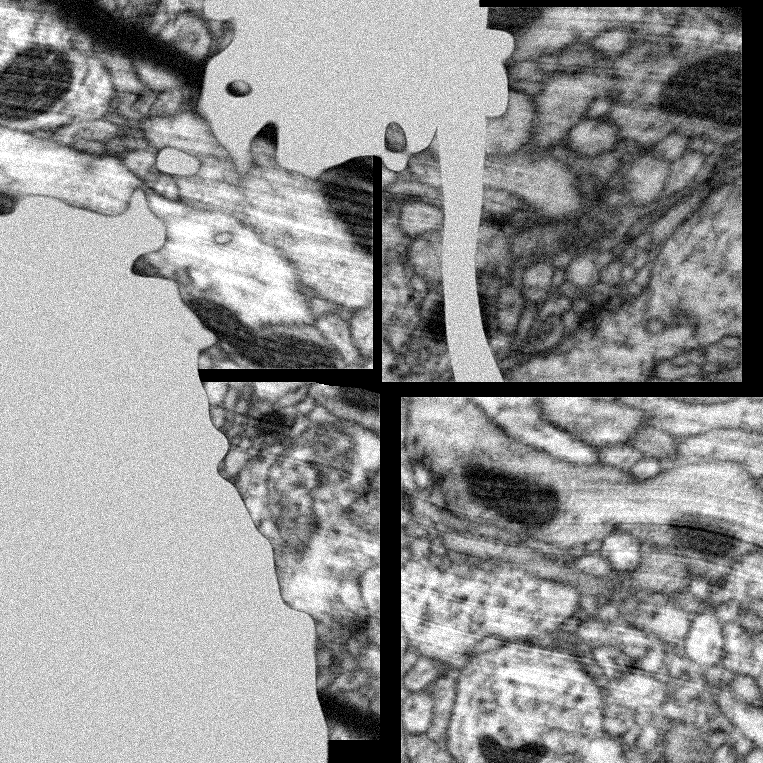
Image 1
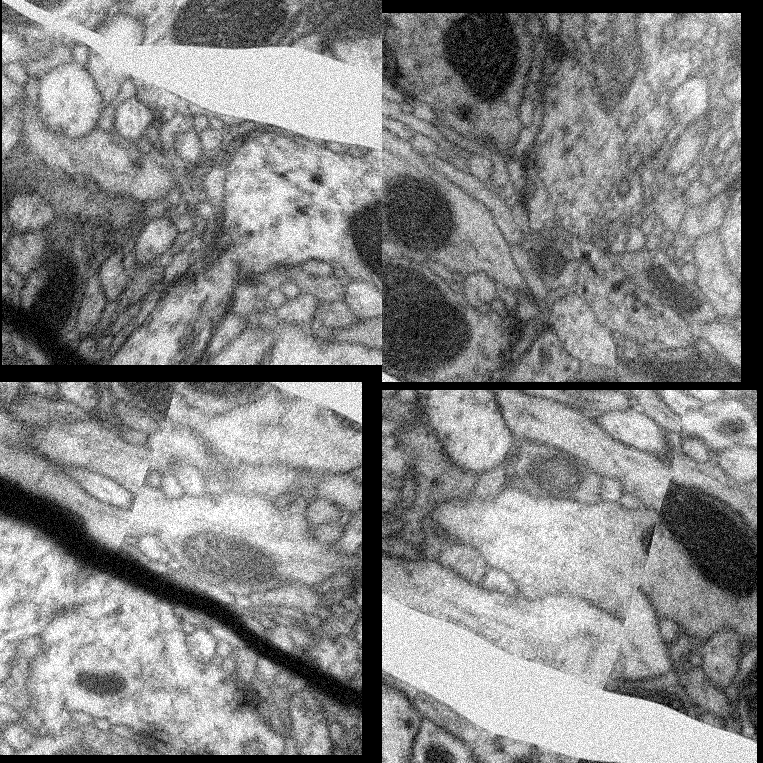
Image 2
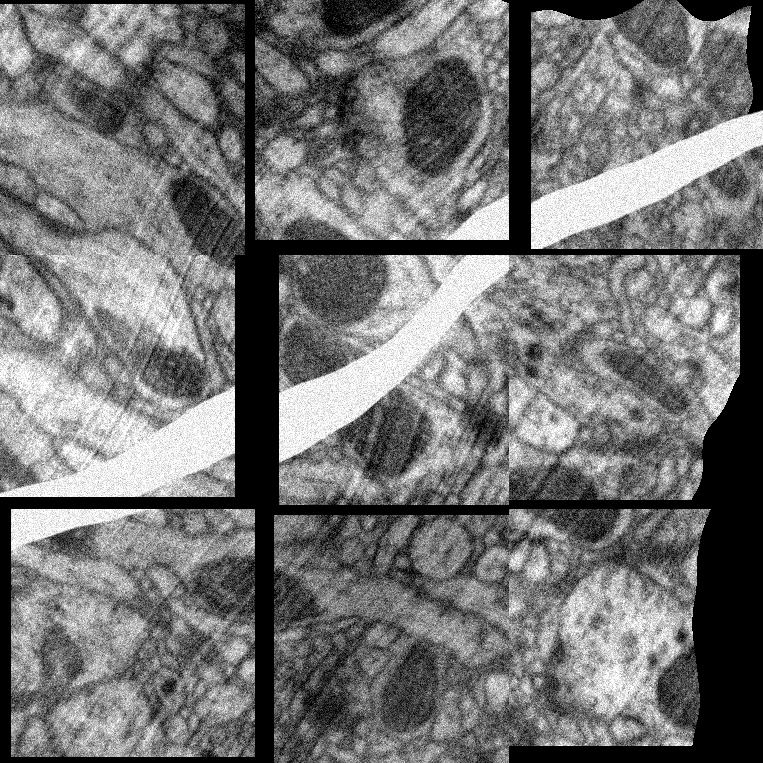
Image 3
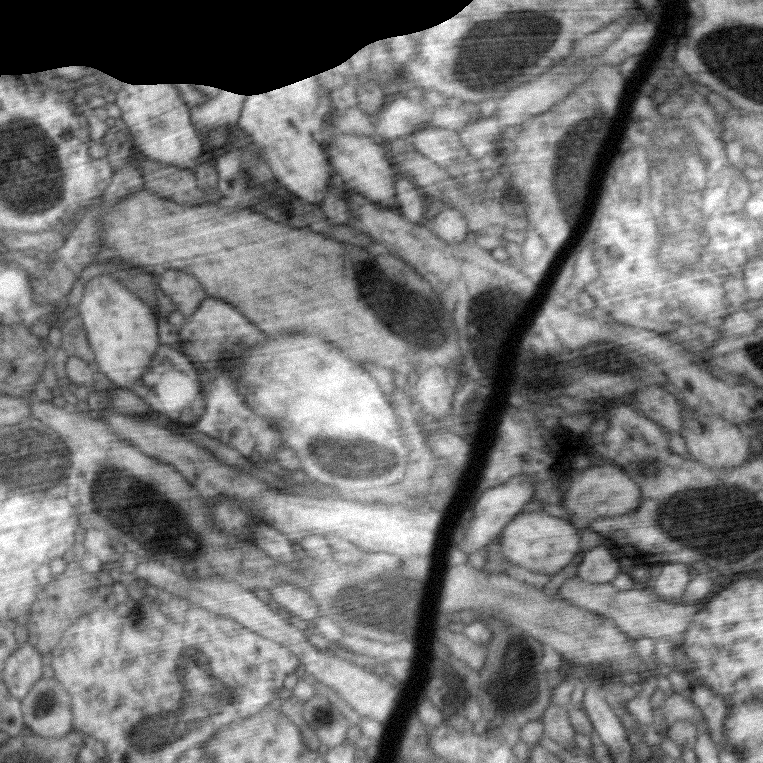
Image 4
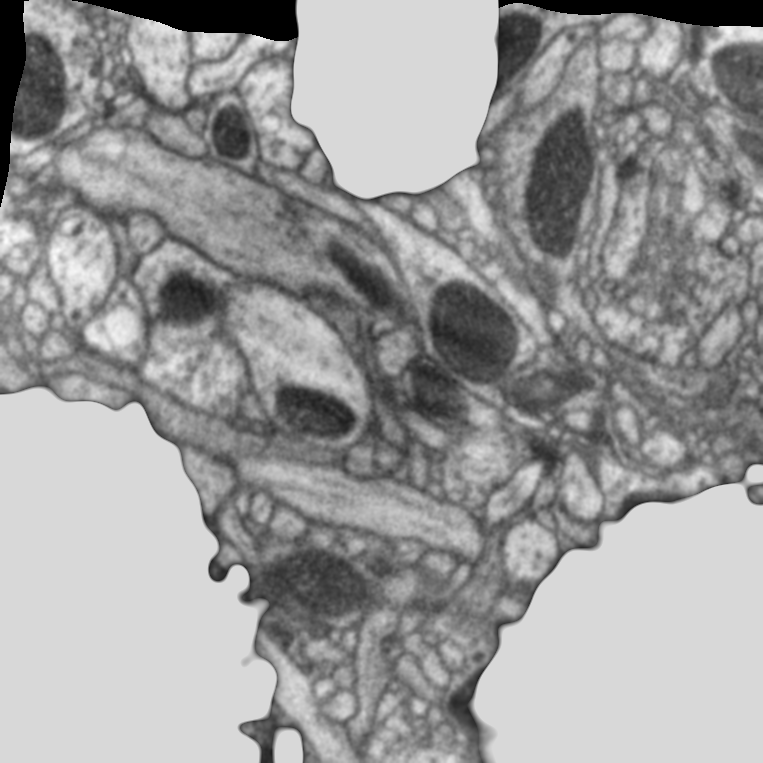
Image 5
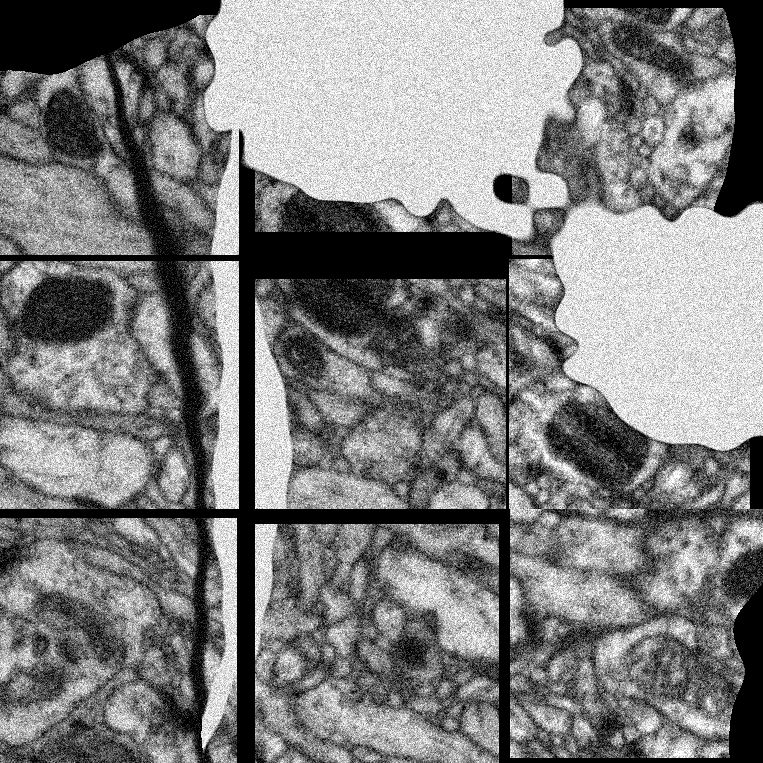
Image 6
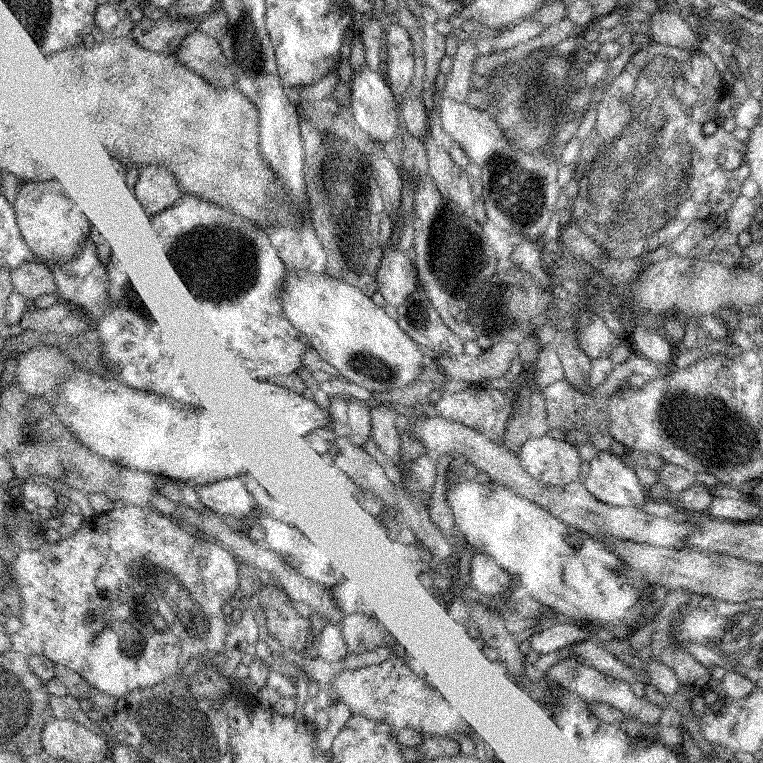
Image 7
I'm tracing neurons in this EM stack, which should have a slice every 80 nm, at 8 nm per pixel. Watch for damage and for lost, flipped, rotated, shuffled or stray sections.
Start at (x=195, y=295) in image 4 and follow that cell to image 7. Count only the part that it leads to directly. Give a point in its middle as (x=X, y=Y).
(x=157, y=190)

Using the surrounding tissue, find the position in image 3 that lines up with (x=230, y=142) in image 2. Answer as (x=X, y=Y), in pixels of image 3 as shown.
(x=572, y=569)

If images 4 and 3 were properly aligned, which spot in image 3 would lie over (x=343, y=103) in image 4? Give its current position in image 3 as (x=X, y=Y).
(x=193, y=45)

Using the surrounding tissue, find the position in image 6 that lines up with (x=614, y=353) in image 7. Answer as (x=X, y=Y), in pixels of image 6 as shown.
(x=520, y=370)

